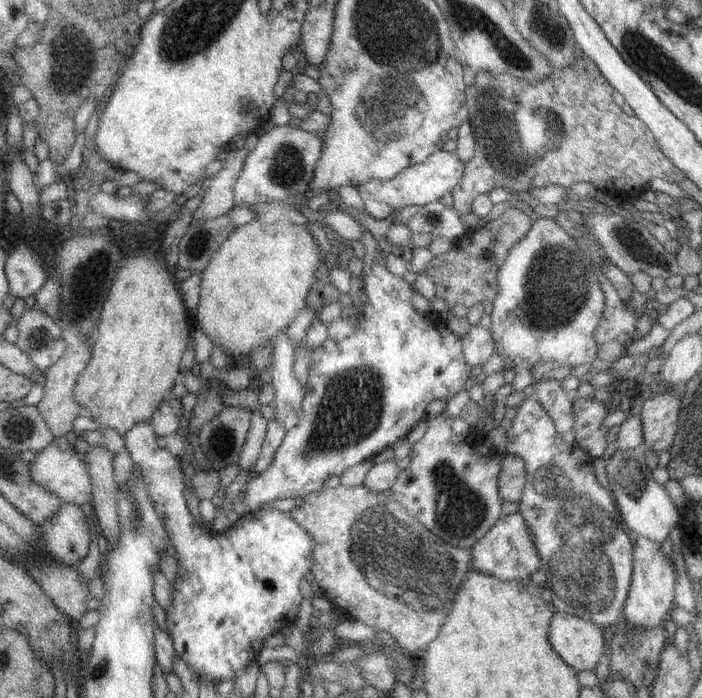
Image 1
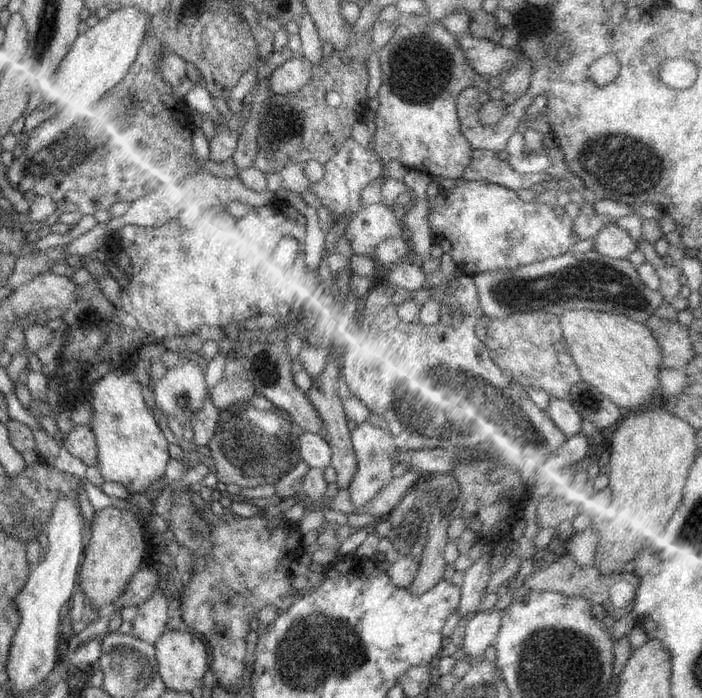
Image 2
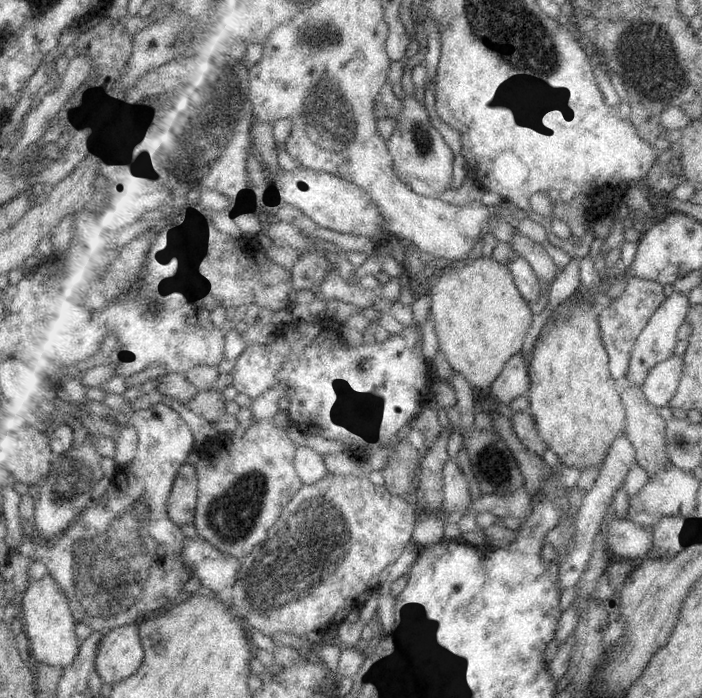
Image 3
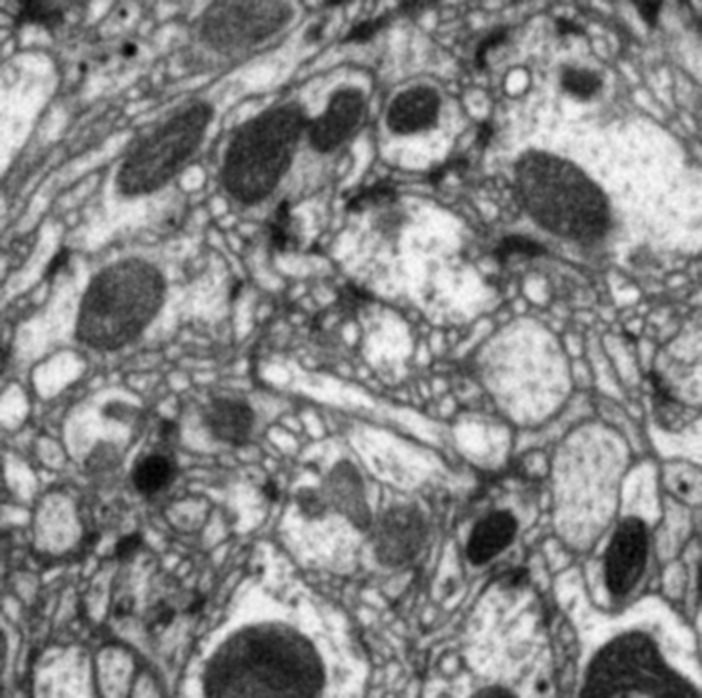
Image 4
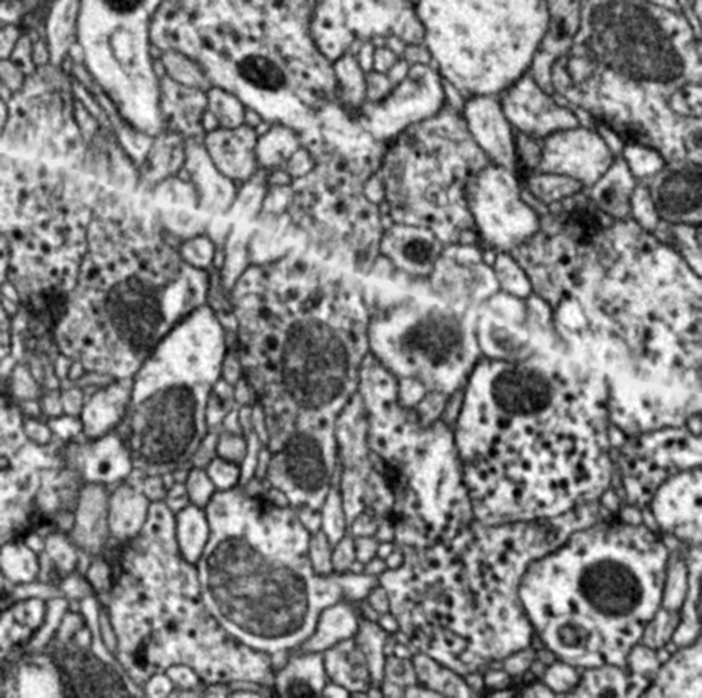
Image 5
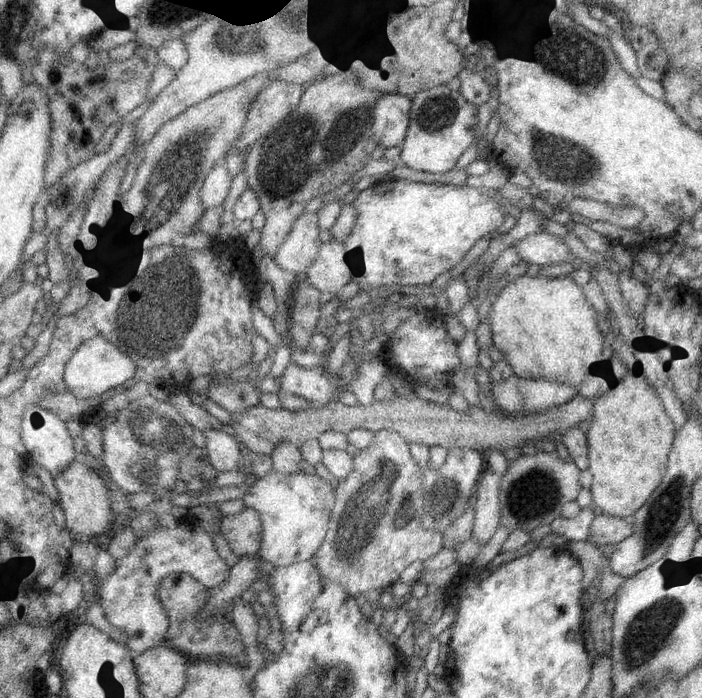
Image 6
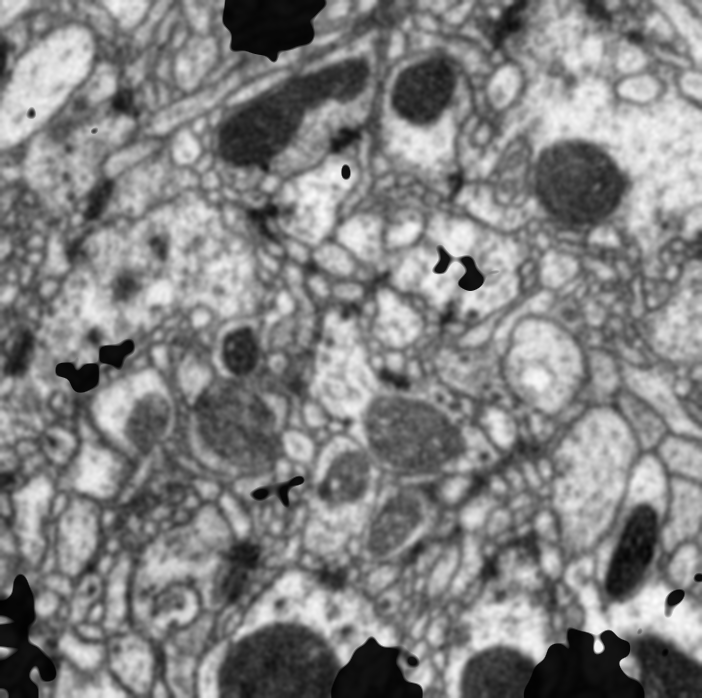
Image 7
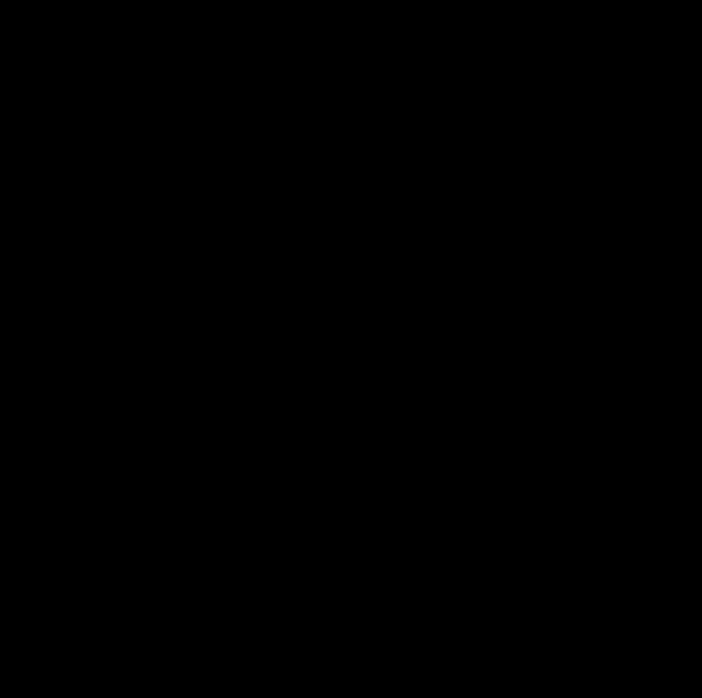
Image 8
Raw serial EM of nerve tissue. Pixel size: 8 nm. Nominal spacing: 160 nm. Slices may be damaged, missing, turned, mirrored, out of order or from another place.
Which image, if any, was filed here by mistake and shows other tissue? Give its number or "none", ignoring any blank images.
5

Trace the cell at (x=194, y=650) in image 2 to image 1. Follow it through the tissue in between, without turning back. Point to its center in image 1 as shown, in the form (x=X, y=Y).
(x=579, y=643)

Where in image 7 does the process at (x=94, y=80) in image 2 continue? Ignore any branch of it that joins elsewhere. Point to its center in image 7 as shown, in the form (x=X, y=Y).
(x=42, y=81)

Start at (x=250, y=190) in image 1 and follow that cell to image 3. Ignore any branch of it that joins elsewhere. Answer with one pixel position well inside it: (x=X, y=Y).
(x=422, y=159)

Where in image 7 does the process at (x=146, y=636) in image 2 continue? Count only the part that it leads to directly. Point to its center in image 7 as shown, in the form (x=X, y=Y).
(x=117, y=594)

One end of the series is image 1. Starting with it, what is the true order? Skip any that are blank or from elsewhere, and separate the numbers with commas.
1, 3, 6, 4, 7, 2

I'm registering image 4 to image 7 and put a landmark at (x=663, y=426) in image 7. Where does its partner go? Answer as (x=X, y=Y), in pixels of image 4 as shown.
(x=656, y=459)

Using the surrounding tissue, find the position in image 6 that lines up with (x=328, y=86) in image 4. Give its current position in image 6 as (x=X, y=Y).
(x=354, y=77)

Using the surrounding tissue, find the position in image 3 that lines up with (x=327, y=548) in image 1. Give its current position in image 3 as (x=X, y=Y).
(x=360, y=556)

